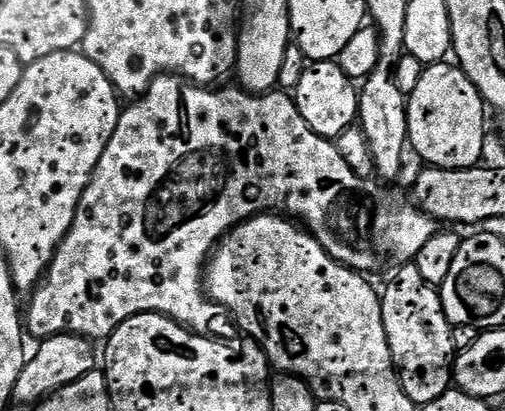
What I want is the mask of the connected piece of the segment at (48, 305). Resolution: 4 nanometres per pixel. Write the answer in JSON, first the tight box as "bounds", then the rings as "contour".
{"bounds":[27,74,438,342],"contour":[[[166,74],[155,77],[143,95],[122,107],[121,117],[115,126],[115,134],[111,134],[103,150],[103,158],[99,158],[93,176],[89,179],[89,185],[85,187],[71,230],[57,247],[48,272],[41,277],[41,283],[31,293],[33,301],[30,302],[29,308],[27,304],[27,332],[30,337],[62,336],[64,332],[70,332],[72,336],[83,336],[90,342],[98,342],[97,340],[105,342],[114,330],[123,326],[123,322],[127,322],[127,318],[148,312],[170,316],[172,320],[188,328],[189,331],[196,332],[198,336],[220,337],[224,333],[221,331],[224,330],[225,323],[230,323],[231,317],[221,305],[209,299],[203,287],[203,277],[211,253],[221,243],[222,238],[252,216],[280,214],[300,222],[323,245],[327,254],[331,254],[331,258],[362,274],[377,272],[392,260],[397,266],[416,261],[419,250],[423,250],[423,246],[427,246],[427,242],[431,242],[431,238],[438,232],[438,221],[417,207],[406,193],[405,197],[399,189],[393,188],[397,186],[386,186],[381,182],[372,184],[374,182],[372,179],[357,176],[355,170],[347,166],[343,154],[339,154],[336,143],[315,134],[315,130],[311,130],[311,126],[303,122],[303,114],[299,114],[296,99],[290,93],[288,96],[285,92],[279,92],[280,90],[272,90],[254,94],[237,86],[220,88],[214,90],[209,86],[192,83],[176,74]]]}

